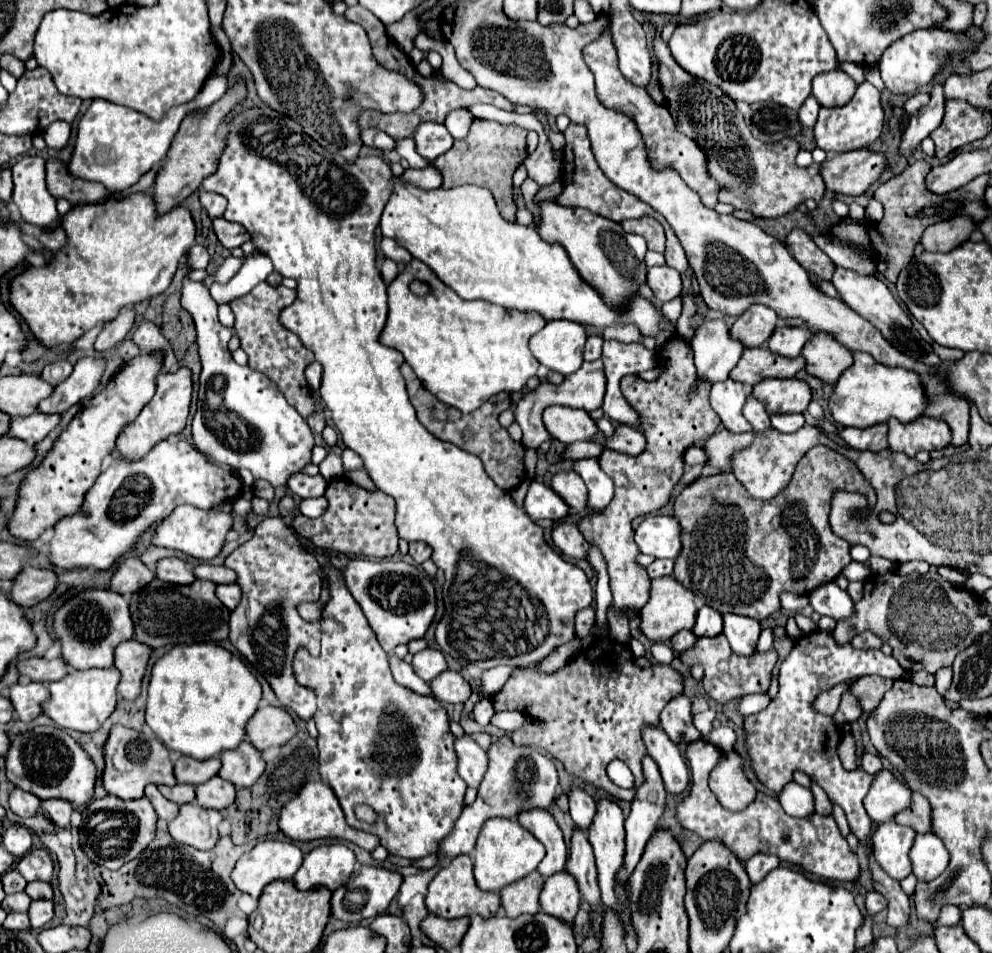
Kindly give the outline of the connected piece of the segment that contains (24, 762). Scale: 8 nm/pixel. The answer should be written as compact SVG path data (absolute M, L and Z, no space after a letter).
M36 726L34 730L18 734L10 744L4 772L16 788L32 792L34 796L40 796L40 800L62 798L74 806L84 806L94 794L94 762L66 730L56 726Z

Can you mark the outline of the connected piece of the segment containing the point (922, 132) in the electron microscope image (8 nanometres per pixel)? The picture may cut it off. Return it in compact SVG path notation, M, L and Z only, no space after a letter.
M934 84L930 90L930 102L924 108L920 108L914 116L910 116L908 128L904 130L902 136L902 146L900 146L902 156L912 156L914 148L926 136L930 136L930 132L934 132L936 126L940 126L942 116L944 116L944 88L942 84Z

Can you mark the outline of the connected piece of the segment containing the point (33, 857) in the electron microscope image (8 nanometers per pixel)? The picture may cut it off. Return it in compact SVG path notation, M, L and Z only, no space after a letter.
M36 848L36 850L30 850L28 854L24 854L18 860L16 870L24 876L26 882L32 882L32 880L50 882L52 872L54 872L54 862L52 862L48 850Z

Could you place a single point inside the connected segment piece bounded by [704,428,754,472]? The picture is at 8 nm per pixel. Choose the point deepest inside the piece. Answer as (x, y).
(720, 446)

